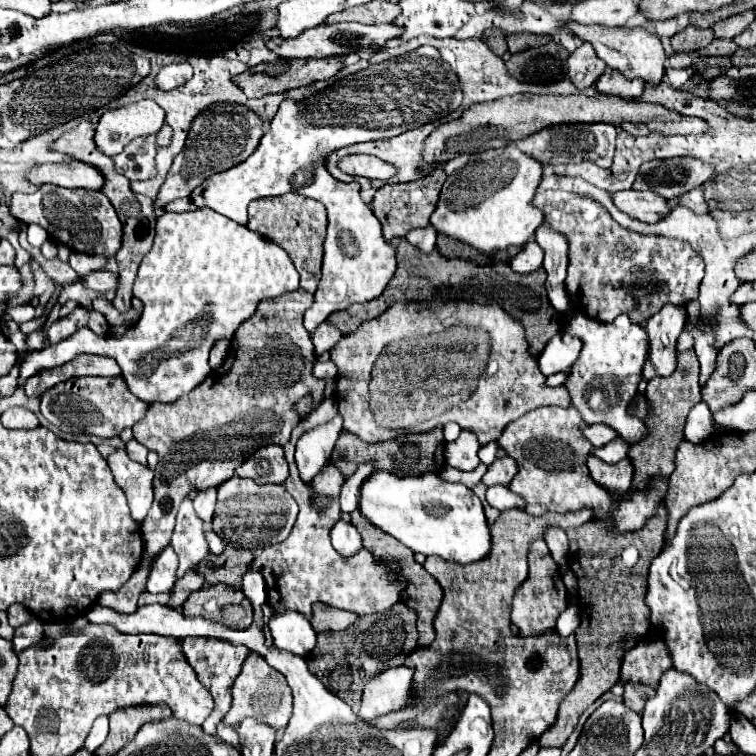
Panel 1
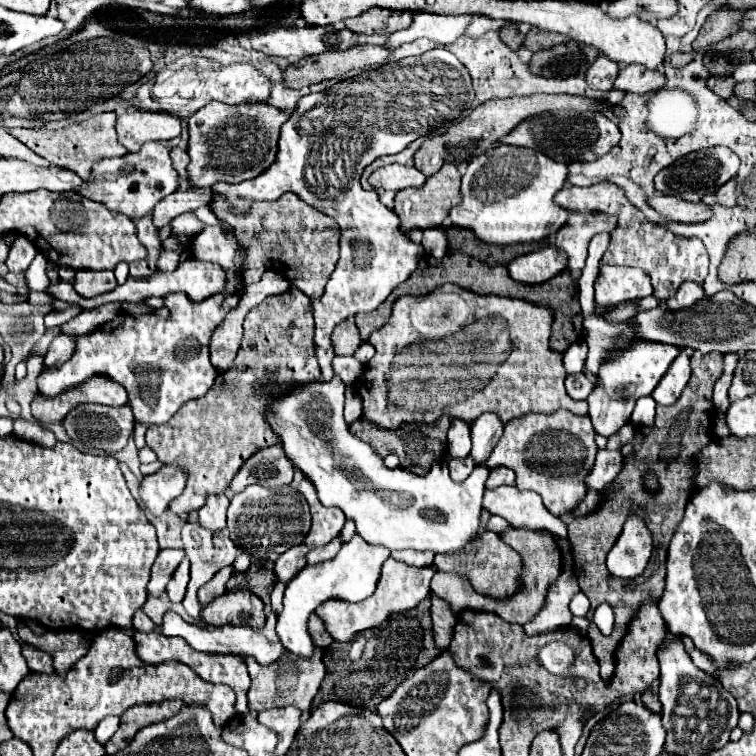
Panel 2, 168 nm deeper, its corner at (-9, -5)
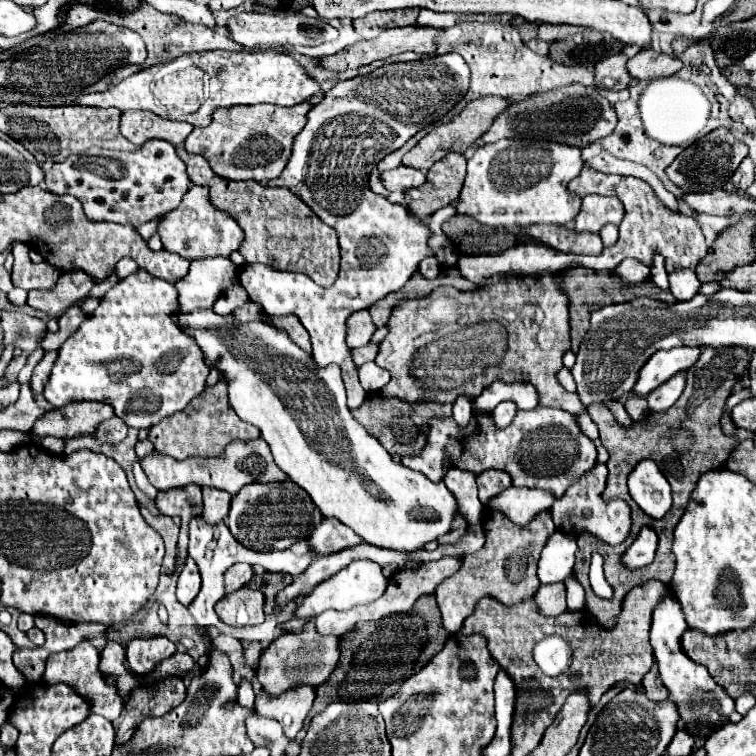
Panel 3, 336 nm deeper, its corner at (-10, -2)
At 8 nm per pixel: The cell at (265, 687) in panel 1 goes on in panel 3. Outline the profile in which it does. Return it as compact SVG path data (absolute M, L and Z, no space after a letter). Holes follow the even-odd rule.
M307 621L303 633L285 633L277 637L267 649L261 651L257 663L257 679L263 689L271 695L281 695L287 689L295 689L301 685L321 685L329 679L339 661L339 637L321 635L315 629L315 621Z

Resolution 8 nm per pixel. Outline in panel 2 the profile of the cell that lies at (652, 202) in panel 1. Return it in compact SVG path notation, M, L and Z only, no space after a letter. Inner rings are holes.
M654 196L650 198L650 206L662 216L674 222L702 222L710 216L710 210L702 202L686 202L674 196Z

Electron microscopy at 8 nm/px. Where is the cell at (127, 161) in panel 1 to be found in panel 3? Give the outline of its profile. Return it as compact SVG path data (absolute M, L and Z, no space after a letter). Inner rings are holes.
M151 139L133 153L91 147L85 153L71 155L61 163L43 163L43 189L55 195L73 195L81 201L89 221L107 221L139 227L153 221L181 203L191 187L185 163L167 141Z

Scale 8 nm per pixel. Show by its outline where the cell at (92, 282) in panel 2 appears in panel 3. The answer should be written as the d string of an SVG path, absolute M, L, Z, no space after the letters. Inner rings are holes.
M83 271L61 273L55 287L45 291L29 291L27 305L45 311L49 315L61 315L67 307L83 301L93 285L95 285L93 279Z

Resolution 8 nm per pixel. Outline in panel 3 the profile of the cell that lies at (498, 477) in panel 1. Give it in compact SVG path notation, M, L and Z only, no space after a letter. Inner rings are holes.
M483 471L477 477L477 487L479 487L479 499L483 505L491 501L491 497L497 497L503 489L511 485L511 477L505 471Z

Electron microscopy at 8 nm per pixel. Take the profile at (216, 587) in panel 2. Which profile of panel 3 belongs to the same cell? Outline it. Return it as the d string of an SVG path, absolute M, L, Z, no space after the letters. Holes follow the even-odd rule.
M247 563L233 565L225 573L225 589L227 589L227 593L245 587L251 581L251 577L253 577L253 565L247 565Z

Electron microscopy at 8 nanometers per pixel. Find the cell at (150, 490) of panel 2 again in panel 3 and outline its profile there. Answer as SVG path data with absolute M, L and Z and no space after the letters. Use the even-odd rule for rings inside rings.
M261 437L251 441L231 441L223 455L219 457L189 457L185 461L177 461L169 455L161 455L153 451L151 457L141 459L141 467L145 475L149 477L149 483L159 489L167 491L173 487L185 487L185 485L209 485L215 489L225 489L227 493L235 495L243 485L249 483L271 483L271 481L285 481L285 473L275 465L269 447Z

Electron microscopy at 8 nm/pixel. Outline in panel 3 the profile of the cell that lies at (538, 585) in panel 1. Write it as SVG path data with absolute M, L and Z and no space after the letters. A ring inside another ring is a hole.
M489 511L485 517L485 545L473 553L465 555L461 559L461 569L447 577L443 585L437 587L437 603L443 615L443 627L449 633L457 633L463 625L463 621L473 613L475 603L489 595L501 601L503 605L515 605L527 597L533 597L539 589L537 579L537 561L539 553L547 541L547 537L555 531L555 525L551 521L551 513L543 511L533 517L531 523L525 527L515 525L505 513Z

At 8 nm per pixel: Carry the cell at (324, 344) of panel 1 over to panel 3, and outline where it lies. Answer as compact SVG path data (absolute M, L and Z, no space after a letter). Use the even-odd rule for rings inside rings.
M357 311L347 319L347 345L351 349L355 347L363 347L371 341L373 333L375 333L375 325L371 321L369 311Z

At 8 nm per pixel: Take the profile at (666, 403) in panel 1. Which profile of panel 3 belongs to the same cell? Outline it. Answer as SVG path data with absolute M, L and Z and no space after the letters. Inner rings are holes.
M703 349L699 361L687 371L687 385L685 391L681 393L681 397L677 399L677 403L665 413L649 413L645 421L639 423L631 423L629 427L619 425L619 421L615 421L615 415L605 407L605 405L591 405L587 409L587 413L591 415L593 423L599 427L599 435L601 435L601 443L605 445L605 449L609 451L609 461L607 461L607 469L609 469L609 477L607 477L607 487L603 491L605 499L625 499L631 505L631 517L633 517L633 527L631 527L631 535L625 543L611 547L605 545L603 541L589 537L589 535L579 535L577 539L577 561L573 567L573 575L577 577L577 581L583 585L585 589L585 605L591 611L591 615L597 617L597 621L603 627L613 627L615 617L621 611L621 603L623 597L635 587L641 585L647 579L659 579L665 585L671 583L673 577L673 569L675 569L675 555L671 553L671 545L673 545L673 531L675 525L679 523L679 517L683 517L683 509L687 507L687 501L691 497L691 491L695 489L699 477L711 469L721 469L727 463L727 457L733 453L733 449L737 449L739 439L725 435L721 429L721 417L725 413L725 401L729 399L733 385L737 383L737 379L741 375L747 375L747 365L751 361L751 353L747 349L727 349L727 351L715 351L715 349ZM677 429L691 429L695 431L697 439L695 445L691 449L691 453L687 455L677 455L673 449L673 439L675 439L675 431ZM643 459L653 459L657 463L657 467L661 469L661 473L665 475L665 479L669 481L671 489L673 489L673 507L671 511L661 519L651 519L649 515L645 515L637 503L631 499L629 491L627 491L627 477L629 473L635 469L635 465ZM641 527L651 527L655 529L657 537L659 537L659 549L655 553L655 561L643 569L627 569L625 565L621 565L621 557L623 553L629 549L631 541L639 535ZM593 553L601 553L605 563L603 563L603 571L605 571L605 579L607 583L613 587L613 597L611 599L601 599L593 593L591 585L589 585L589 563L591 563L591 555Z

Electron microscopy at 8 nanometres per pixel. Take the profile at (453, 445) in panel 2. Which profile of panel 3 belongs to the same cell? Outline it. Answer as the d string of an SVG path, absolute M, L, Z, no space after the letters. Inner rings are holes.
M457 397L453 403L453 417L459 425L465 425L473 417L473 407L469 397Z

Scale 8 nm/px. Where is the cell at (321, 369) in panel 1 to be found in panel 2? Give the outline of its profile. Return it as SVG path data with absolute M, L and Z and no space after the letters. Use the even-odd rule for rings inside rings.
M336 356L332 360L332 368L334 368L334 374L342 378L344 384L352 384L364 372L364 366L354 356Z

